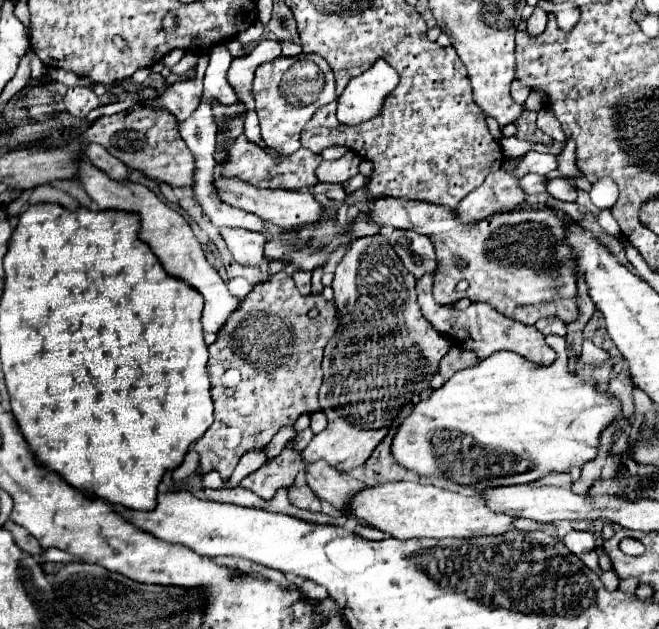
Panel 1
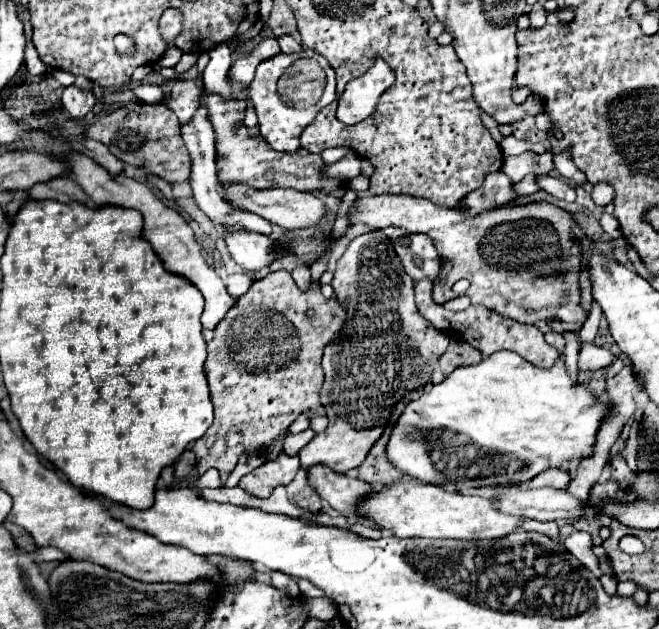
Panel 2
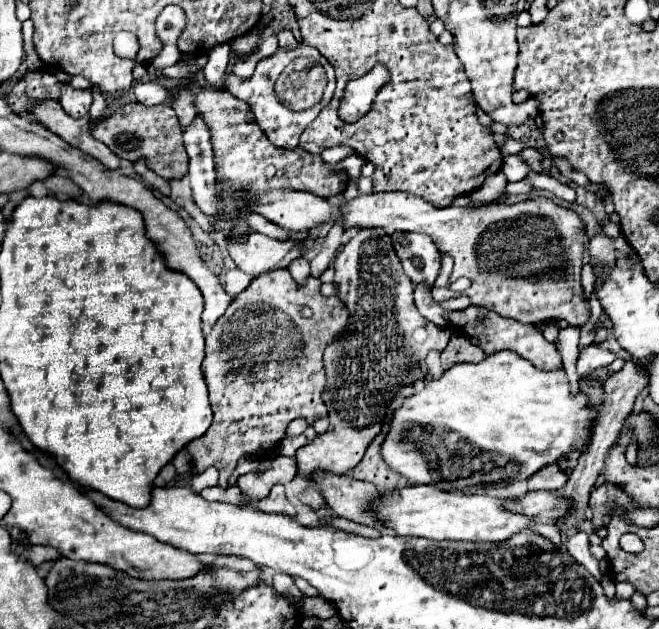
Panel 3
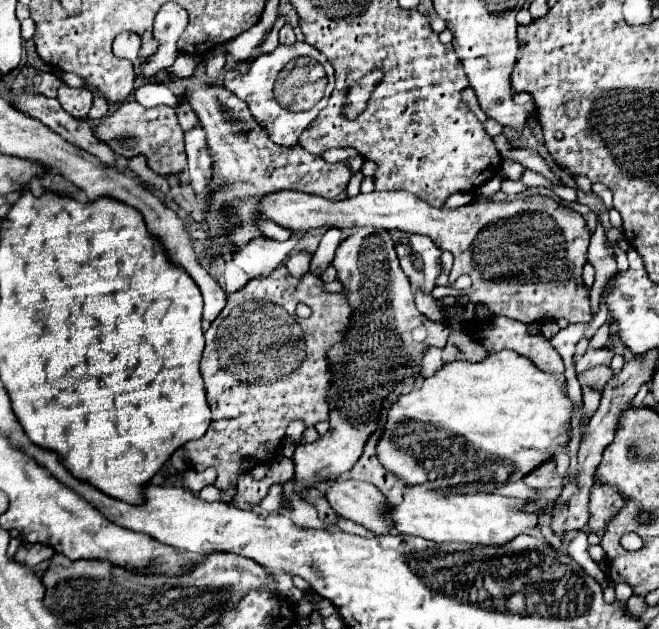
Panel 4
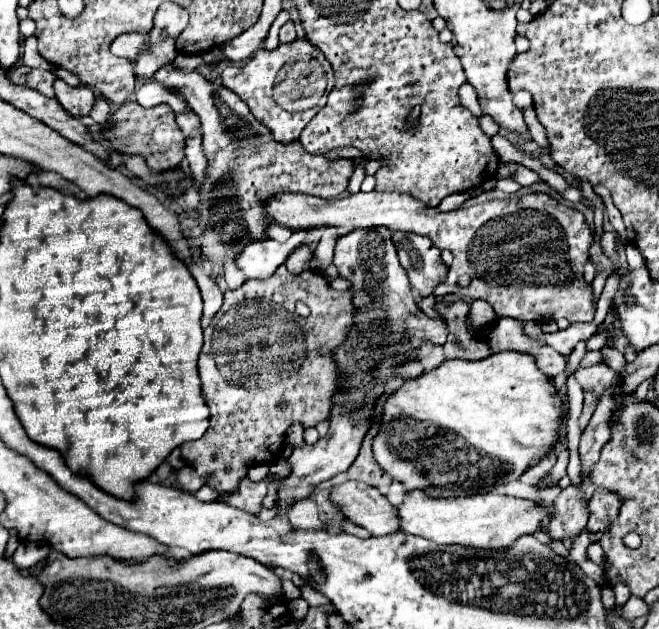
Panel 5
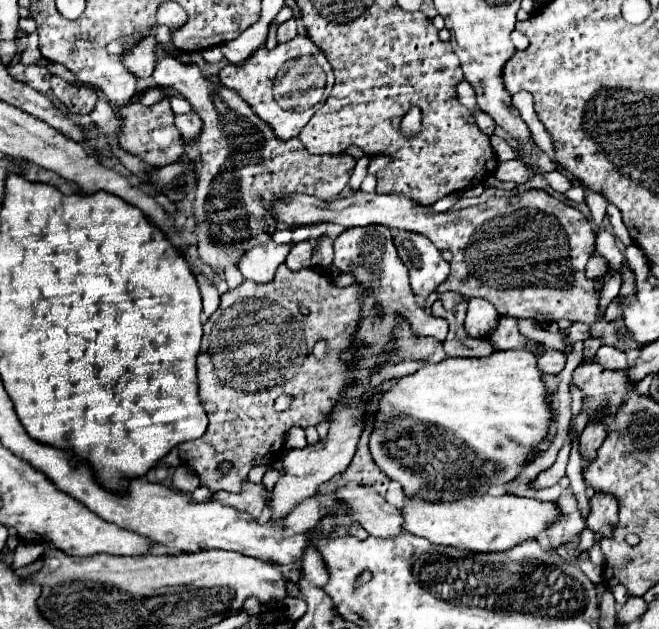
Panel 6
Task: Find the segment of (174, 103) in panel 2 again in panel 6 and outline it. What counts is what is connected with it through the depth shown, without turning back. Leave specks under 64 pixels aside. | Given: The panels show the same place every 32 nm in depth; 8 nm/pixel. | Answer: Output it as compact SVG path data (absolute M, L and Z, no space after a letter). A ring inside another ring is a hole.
M196 112L176 116L176 118L174 118L174 124L176 124L176 128L180 130L184 142L196 142L196 140L198 140L200 130L202 130L202 120L200 120L200 116L198 116Z

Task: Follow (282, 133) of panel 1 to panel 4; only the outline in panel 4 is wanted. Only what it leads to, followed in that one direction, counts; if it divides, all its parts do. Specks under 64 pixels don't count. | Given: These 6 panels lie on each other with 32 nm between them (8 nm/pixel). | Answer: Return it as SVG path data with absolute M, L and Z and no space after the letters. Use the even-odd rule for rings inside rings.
M296 42L296 44L292 44L292 46L278 46L274 52L260 54L256 60L250 62L250 70L244 72L244 74L240 74L236 68L226 70L226 72L222 74L222 84L224 84L224 88L228 88L230 92L234 92L240 100L244 100L244 102L250 106L250 112L252 112L252 116L256 118L256 122L260 122L260 126L264 126L264 128L268 130L272 142L276 142L276 144L280 144L280 146L292 146L292 144L296 144L298 138L300 138L300 134L302 134L302 130L304 130L304 128L316 118L316 114L318 114L318 108L316 108L316 106L310 108L310 110L312 110L310 114L288 114L288 110L286 110L284 106L280 106L280 104L276 102L274 94L272 94L272 88L274 88L274 82L276 82L278 72L280 72L290 60L294 60L294 58L298 58L298 56L310 56L310 58L318 60L318 62L324 66L326 76L328 76L328 86L326 86L324 98L328 98L328 94L330 94L332 88L334 88L334 70L332 70L330 62L324 58L324 54L320 54L320 50L316 50L314 46L310 46L310 44L306 44L306 42Z

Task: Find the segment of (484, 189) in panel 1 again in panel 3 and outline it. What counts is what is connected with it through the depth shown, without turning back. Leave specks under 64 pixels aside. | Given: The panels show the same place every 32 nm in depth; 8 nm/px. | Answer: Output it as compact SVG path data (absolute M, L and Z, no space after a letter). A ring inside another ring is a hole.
M496 172L492 176L488 176L484 180L484 186L478 188L476 192L472 192L472 206L480 206L480 204L488 204L492 200L498 200L504 194L504 186L506 186L506 176L502 172Z

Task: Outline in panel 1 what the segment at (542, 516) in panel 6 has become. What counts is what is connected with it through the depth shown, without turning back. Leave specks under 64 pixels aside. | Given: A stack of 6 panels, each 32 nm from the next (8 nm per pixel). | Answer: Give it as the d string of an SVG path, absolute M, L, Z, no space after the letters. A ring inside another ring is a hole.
M386 482L370 486L350 502L350 512L390 536L400 540L408 538L476 538L500 536L514 528L514 520L502 512L492 512L482 496L462 496L436 486L418 482Z

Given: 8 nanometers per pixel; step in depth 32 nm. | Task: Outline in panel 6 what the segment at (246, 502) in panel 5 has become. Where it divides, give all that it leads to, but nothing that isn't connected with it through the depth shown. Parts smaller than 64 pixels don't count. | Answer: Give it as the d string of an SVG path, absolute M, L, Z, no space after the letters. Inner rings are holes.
M246 482L244 490L238 494L222 492L222 490L212 494L212 500L220 502L220 504L230 504L232 508L238 508L238 510L244 510L252 518L260 518L262 510L266 508L266 498L268 498L268 492L266 492L264 484L252 484L252 482Z

